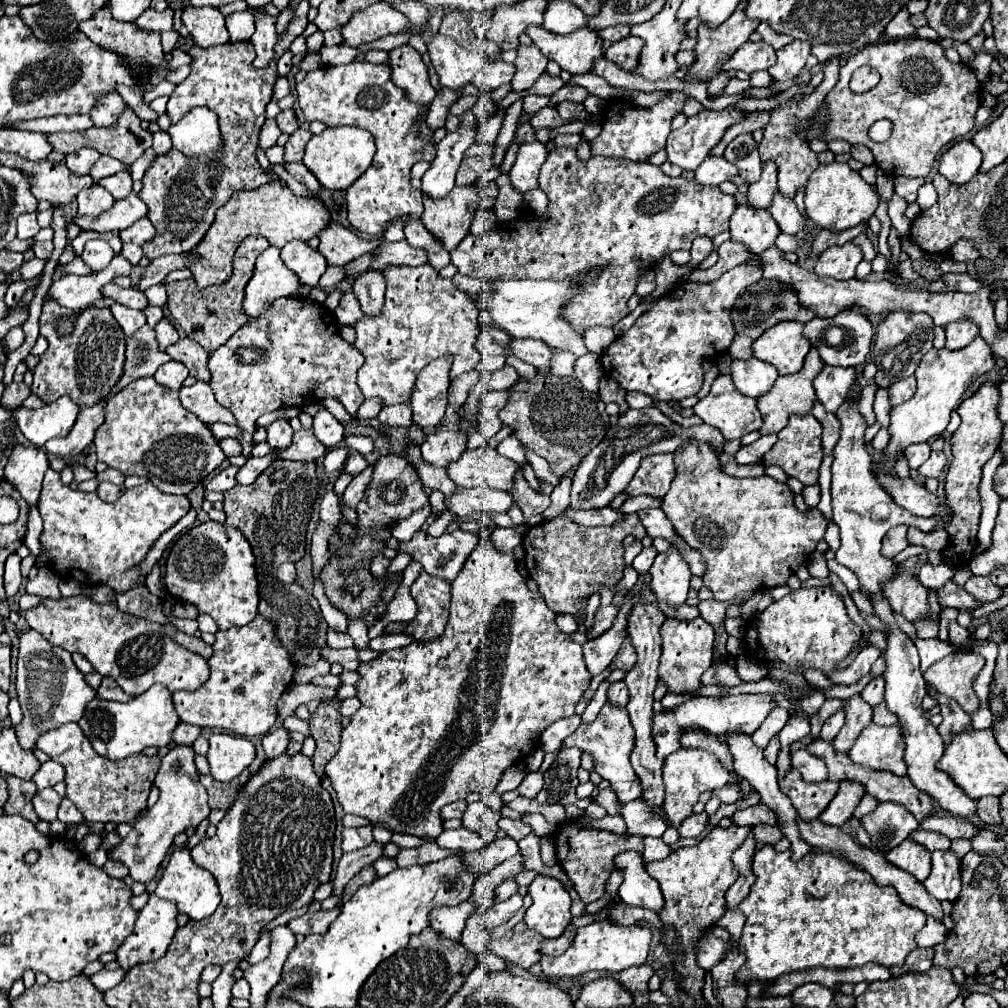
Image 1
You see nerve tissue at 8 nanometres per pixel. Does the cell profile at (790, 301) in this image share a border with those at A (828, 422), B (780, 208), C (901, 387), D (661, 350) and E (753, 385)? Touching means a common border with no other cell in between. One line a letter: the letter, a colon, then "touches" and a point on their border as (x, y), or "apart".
A: apart
B: apart
C: apart
D: touches (732, 306)
E: touches (742, 359)

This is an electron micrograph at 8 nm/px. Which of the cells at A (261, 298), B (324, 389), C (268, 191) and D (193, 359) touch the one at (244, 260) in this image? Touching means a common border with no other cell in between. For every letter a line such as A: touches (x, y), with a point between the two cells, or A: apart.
A: touches (248, 282)
B: touches (230, 336)
C: touches (232, 262)
D: touches (199, 343)

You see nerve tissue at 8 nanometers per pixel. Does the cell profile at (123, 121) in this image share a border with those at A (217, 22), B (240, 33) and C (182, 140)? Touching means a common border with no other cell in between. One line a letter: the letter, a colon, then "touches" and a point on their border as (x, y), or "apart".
A: apart
B: apart
C: apart

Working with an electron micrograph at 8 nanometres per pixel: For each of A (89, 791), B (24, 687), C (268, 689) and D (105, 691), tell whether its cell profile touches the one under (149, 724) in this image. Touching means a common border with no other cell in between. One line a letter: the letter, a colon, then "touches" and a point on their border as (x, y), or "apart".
A: touches (96, 750)
B: touches (85, 709)
C: touches (175, 707)
D: touches (114, 700)

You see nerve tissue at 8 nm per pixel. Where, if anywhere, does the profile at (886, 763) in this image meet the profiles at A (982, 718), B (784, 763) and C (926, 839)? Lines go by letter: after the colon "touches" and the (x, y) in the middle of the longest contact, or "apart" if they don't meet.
A: apart
B: apart
C: apart

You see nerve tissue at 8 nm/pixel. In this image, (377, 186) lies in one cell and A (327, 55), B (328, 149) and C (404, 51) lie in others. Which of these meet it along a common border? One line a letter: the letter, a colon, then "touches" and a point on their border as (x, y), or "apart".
A: touches (339, 64)
B: touches (374, 143)
C: touches (412, 101)

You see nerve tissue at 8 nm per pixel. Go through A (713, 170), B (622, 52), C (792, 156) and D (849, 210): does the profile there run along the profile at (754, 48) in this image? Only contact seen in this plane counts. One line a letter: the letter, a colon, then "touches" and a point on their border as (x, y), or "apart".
A: apart
B: apart
C: apart
D: apart

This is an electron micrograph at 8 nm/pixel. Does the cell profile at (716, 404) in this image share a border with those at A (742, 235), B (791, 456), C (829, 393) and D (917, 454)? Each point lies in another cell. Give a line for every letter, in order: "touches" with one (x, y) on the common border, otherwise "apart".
A: apart
B: apart
C: apart
D: apart

